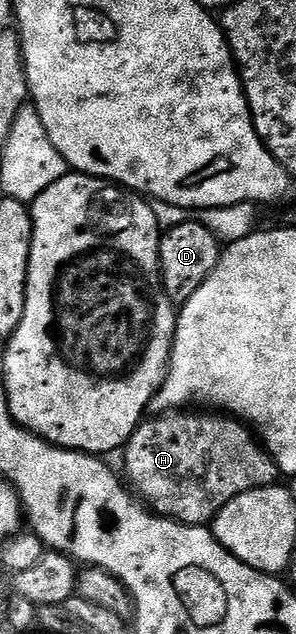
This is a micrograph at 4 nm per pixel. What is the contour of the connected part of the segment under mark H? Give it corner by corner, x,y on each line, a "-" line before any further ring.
175,410
143,419
138,429
130,435
124,449
127,476
125,479
128,484
130,479
129,487
137,493
141,503
151,513
174,520
177,524
206,526
220,510
224,510
224,506
228,506
228,502
232,502
232,498
253,488
277,485
280,473
278,463
272,459
269,452
256,439
255,433
243,421
226,414
193,416
192,413
190,410

